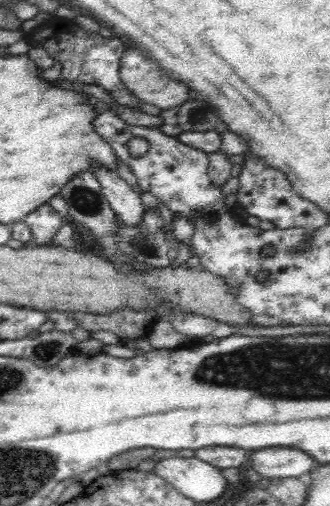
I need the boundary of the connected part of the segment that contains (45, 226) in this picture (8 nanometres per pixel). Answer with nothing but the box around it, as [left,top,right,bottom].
[23,203,64,246]

